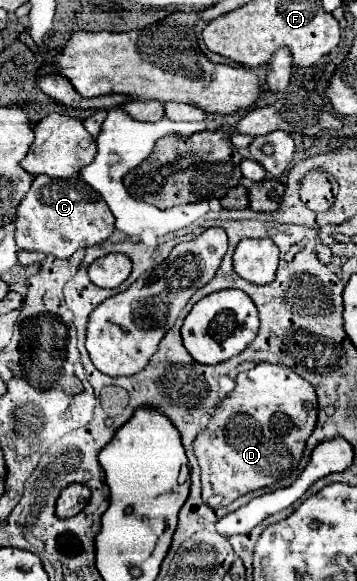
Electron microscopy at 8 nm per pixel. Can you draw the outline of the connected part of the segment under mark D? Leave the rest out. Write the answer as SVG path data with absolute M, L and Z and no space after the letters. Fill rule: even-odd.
M260 362L252 370L236 376L236 388L220 402L212 420L198 436L194 454L202 470L202 500L210 508L224 508L236 498L266 488L286 476L290 476L302 458L306 440L318 422L318 398L310 382L298 376L292 368L282 364Z

